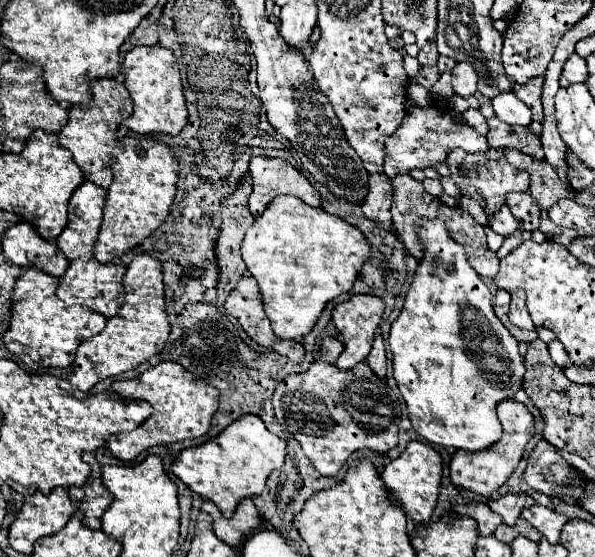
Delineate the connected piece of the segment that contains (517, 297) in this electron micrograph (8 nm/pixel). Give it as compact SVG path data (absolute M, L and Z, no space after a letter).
M516 290L512 294L512 302L510 302L510 322L518 328L524 328L524 330L534 330L534 324L530 320L530 314L524 306L524 290Z

